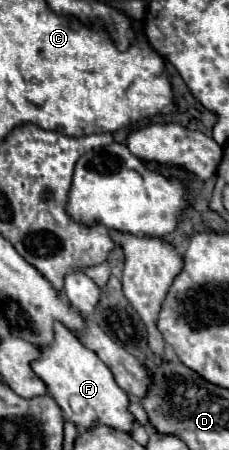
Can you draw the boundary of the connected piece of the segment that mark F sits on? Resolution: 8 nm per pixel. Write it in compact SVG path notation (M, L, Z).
M54 322L54 340L40 346L40 356L30 362L34 374L46 384L46 392L62 408L66 420L74 422L78 430L90 428L92 422L106 424L116 430L130 432L134 416L128 412L128 396L118 388L112 372L98 360L98 356L80 344L80 340L60 322Z

